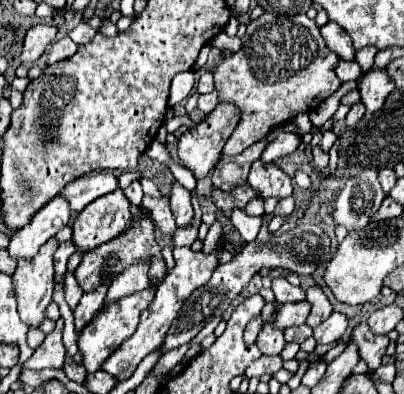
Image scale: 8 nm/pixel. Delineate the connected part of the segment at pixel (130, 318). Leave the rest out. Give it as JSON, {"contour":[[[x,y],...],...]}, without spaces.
{"contour":[[[144,289],[142,293],[134,293],[132,297],[124,297],[120,301],[116,301],[116,305],[108,305],[108,309],[104,309],[104,313],[100,313],[100,317],[96,317],[96,321],[90,321],[80,337],[78,337],[78,349],[84,357],[84,367],[88,369],[88,373],[96,373],[100,371],[100,367],[104,365],[104,361],[112,355],[114,349],[120,347],[120,343],[130,337],[138,325],[138,319],[140,319],[140,313],[150,305],[154,297],[154,291],[148,293],[148,289]]]}

